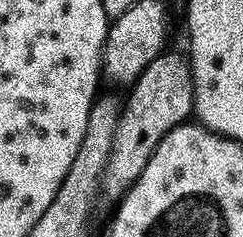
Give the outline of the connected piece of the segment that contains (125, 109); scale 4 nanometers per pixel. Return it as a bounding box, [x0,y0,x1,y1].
[117,51,195,167]

